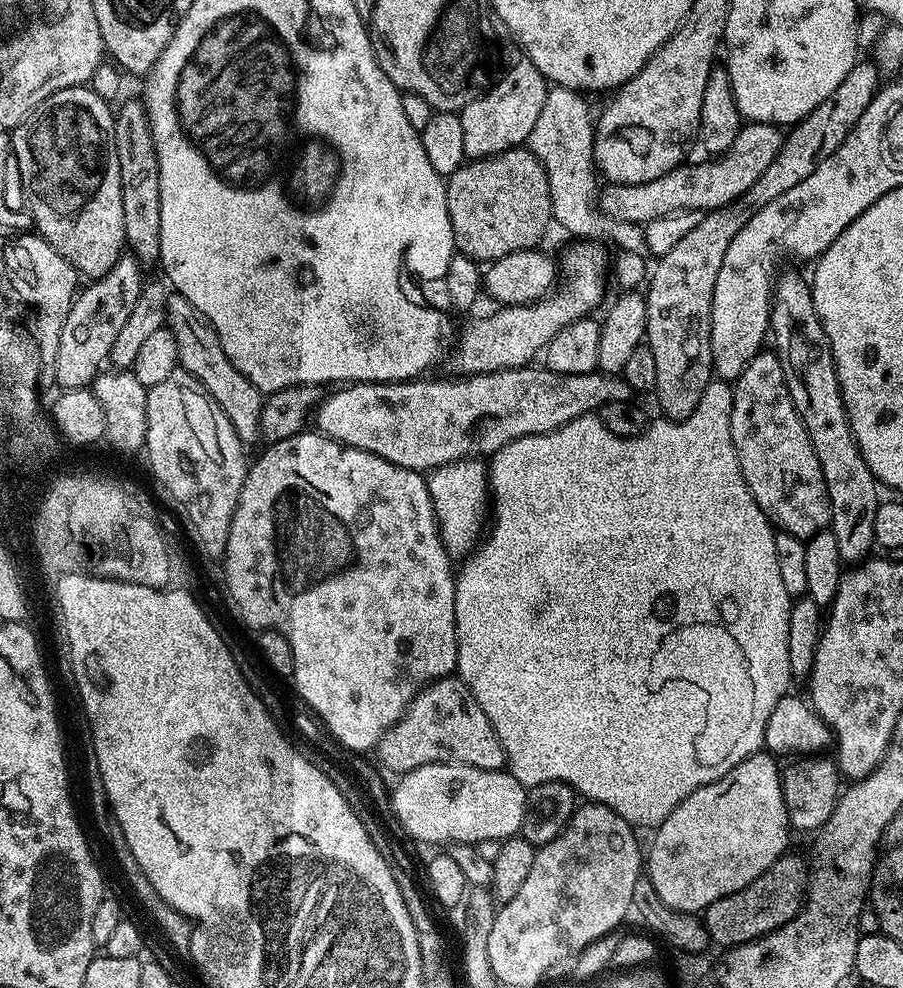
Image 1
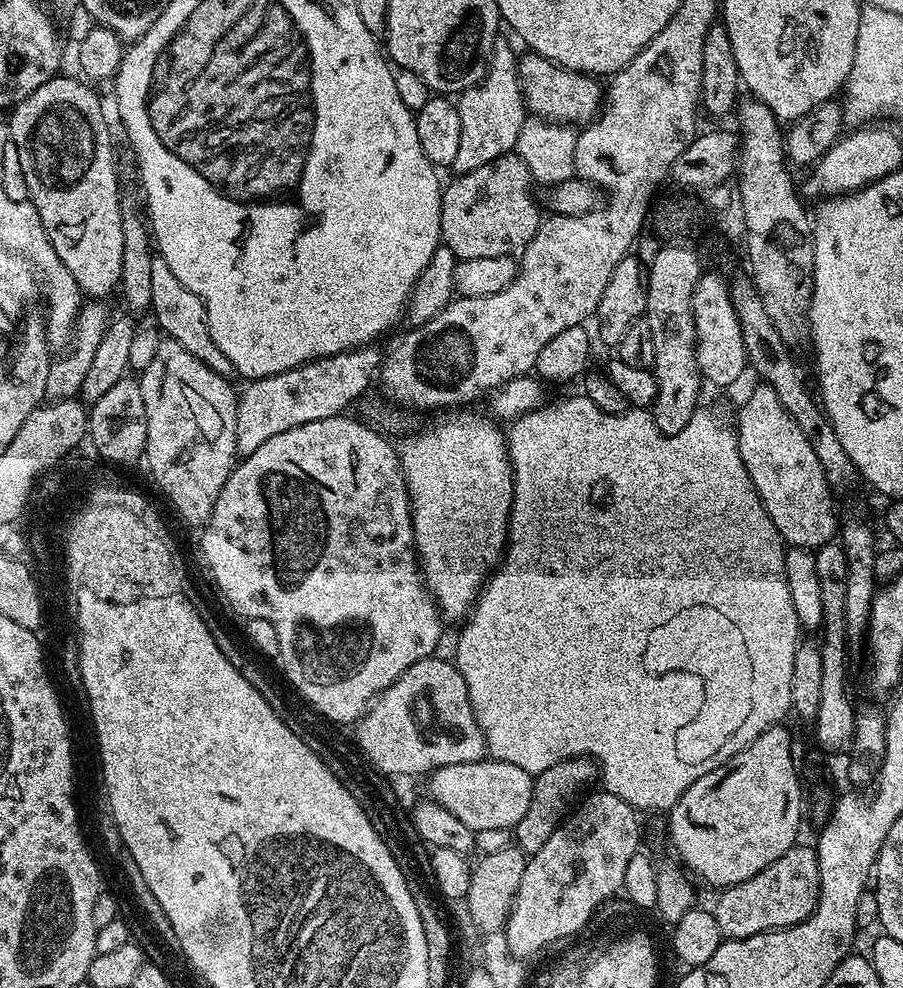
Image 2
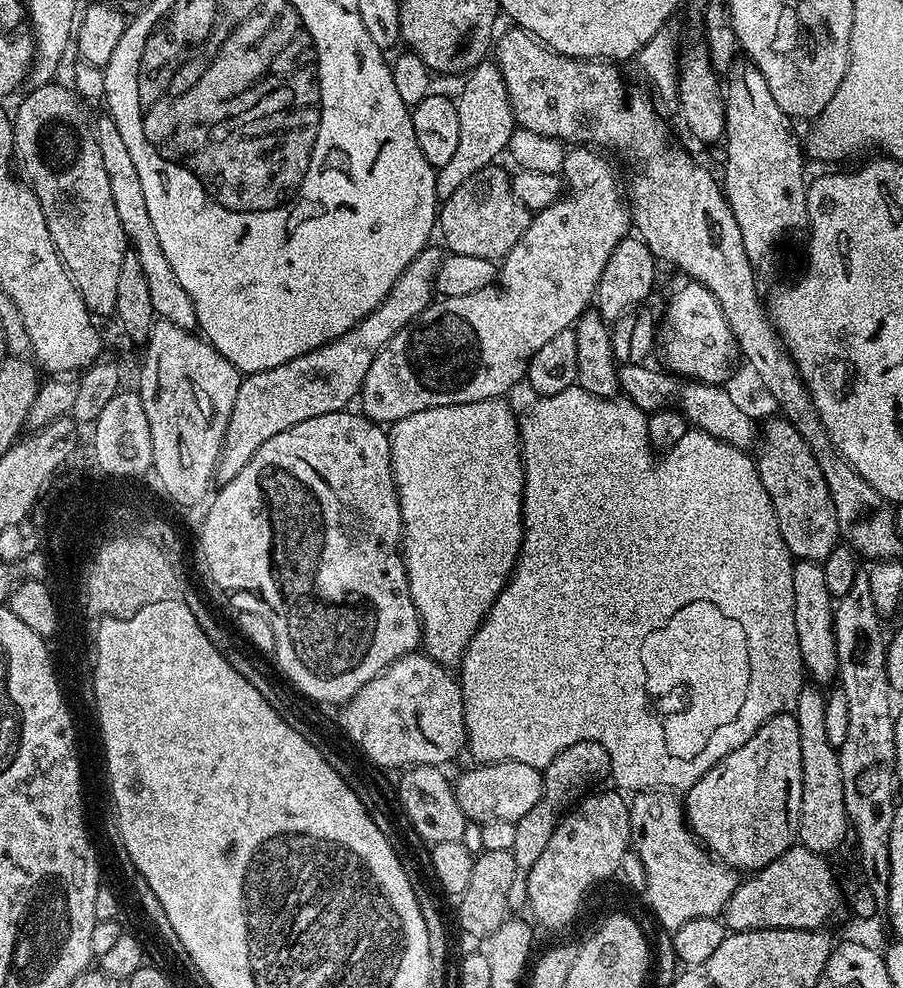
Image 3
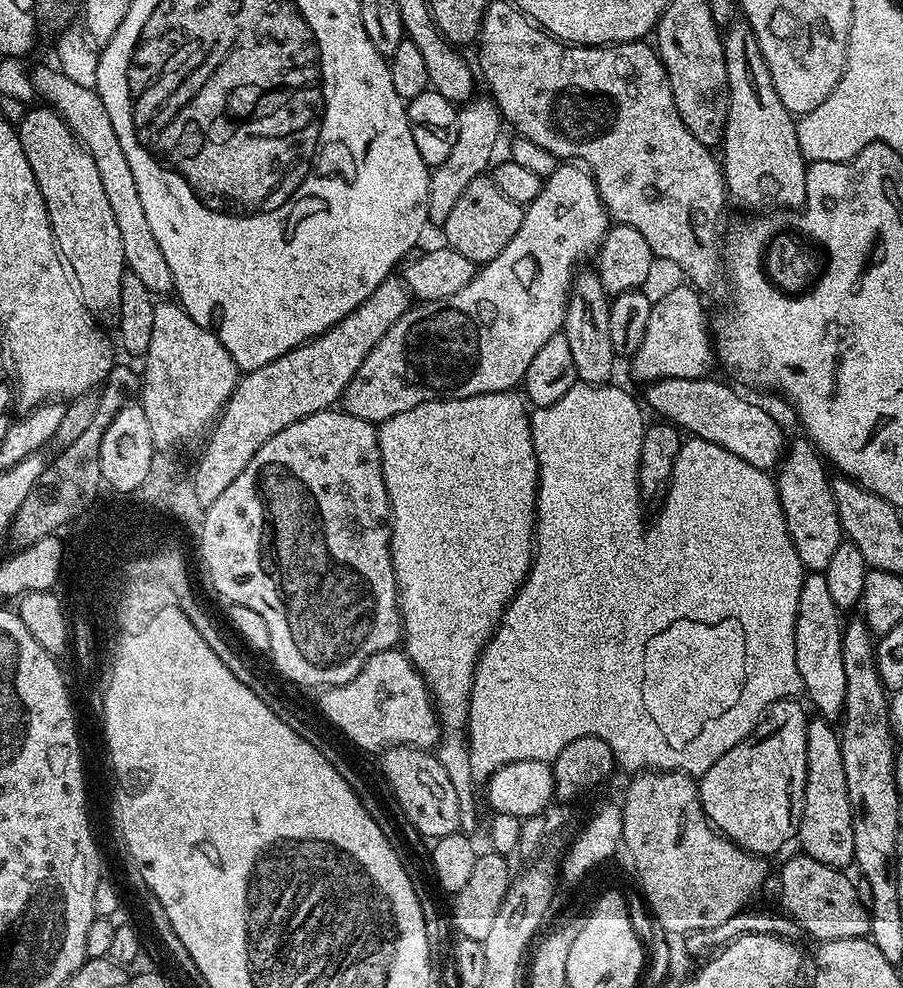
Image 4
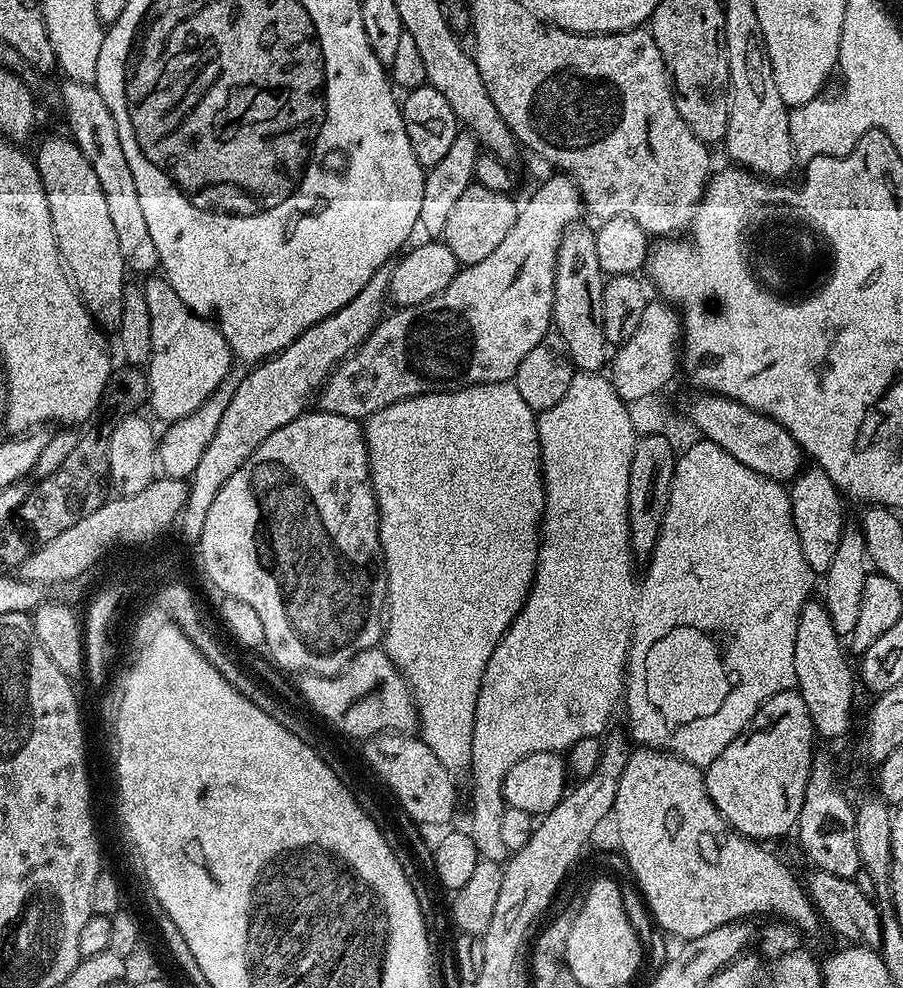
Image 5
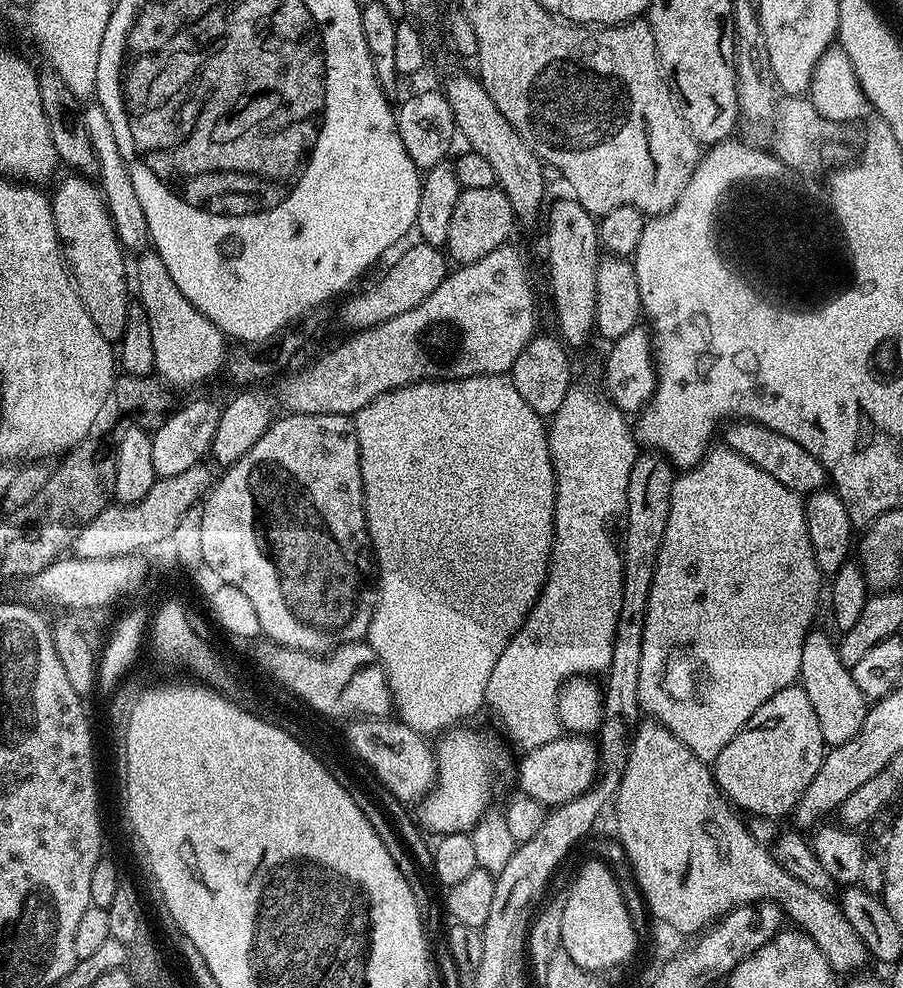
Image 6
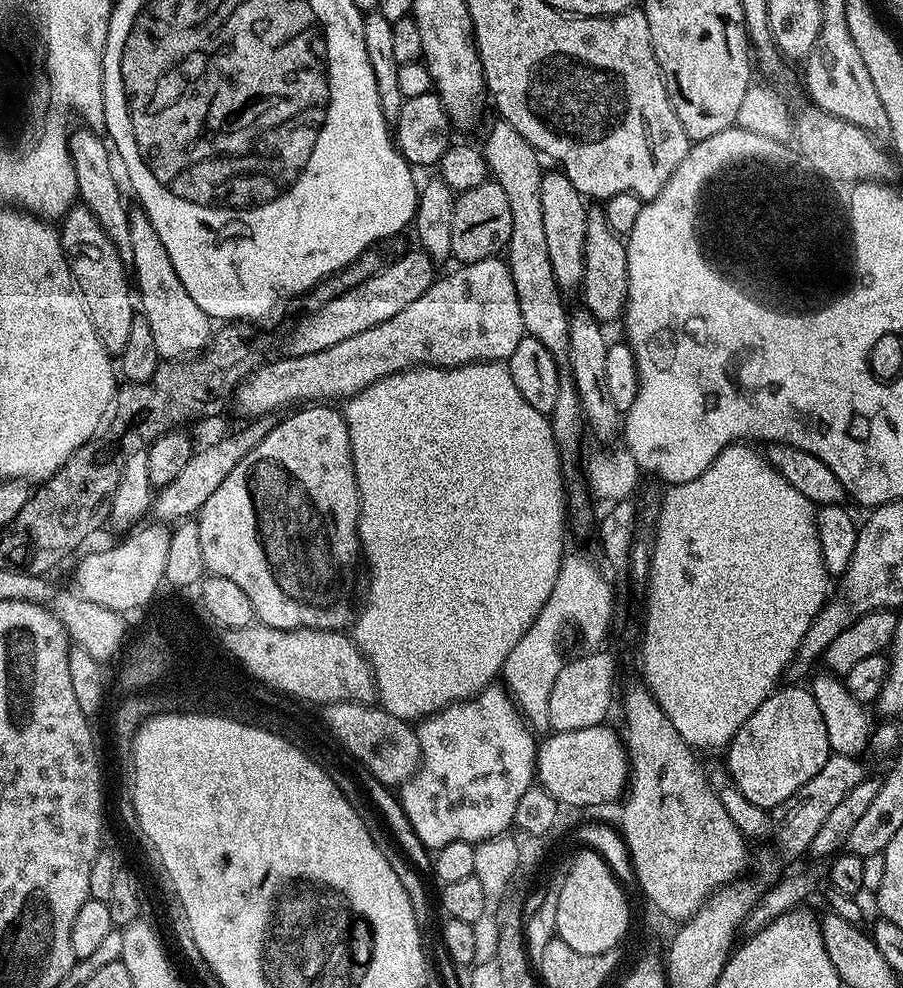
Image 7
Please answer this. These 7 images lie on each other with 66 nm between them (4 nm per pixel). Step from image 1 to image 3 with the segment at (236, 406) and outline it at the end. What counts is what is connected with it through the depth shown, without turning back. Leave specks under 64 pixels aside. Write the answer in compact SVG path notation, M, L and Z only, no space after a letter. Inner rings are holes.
M107 114L101 116L101 120L95 121L94 124L98 150L102 150L102 162L106 166L106 178L110 178L110 194L114 197L114 210L118 210L118 222L122 222L124 239L130 245L130 250L138 254L138 262L146 274L150 302L154 302L154 310L159 319L174 322L174 326L195 329L194 302L190 302L190 294L186 294L182 282L178 282L178 277L175 276L174 269L170 267L170 261L158 242L154 221L151 220L150 210L146 206L146 197L142 195L142 178L138 178L138 170L134 170L130 150L126 150L126 142L122 142L122 134L118 134L118 126L112 117Z

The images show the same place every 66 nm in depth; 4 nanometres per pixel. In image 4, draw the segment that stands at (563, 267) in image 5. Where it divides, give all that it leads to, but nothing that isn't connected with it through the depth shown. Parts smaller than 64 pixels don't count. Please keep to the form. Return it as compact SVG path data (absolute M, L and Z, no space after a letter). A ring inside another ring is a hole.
M577 271L572 277L572 289L568 292L568 305L564 315L564 326L562 329L566 343L574 357L577 381L586 384L606 384L613 379L612 371L616 368L618 357L614 346L610 342L610 297L602 286L599 275L595 271Z

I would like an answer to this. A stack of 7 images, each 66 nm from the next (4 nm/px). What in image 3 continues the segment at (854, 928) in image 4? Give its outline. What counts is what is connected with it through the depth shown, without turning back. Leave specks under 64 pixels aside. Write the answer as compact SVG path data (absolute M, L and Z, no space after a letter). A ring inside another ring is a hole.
M803 846L788 848L774 862L767 864L747 878L730 894L722 913L722 921L729 933L749 932L759 928L793 928L820 930L842 904L840 888L828 869L829 861Z

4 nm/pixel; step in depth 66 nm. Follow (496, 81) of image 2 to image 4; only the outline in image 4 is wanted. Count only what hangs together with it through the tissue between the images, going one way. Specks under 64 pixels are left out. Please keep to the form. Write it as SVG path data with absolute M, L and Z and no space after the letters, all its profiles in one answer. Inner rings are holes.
M477 95L467 101L458 111L458 139L450 149L446 162L431 169L428 178L428 224L442 226L446 218L450 218L450 210L454 210L462 190L470 186L474 178L485 175L493 163L492 151L496 148L496 139L502 129L502 117L496 101L487 95Z

